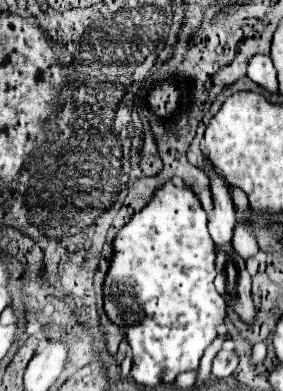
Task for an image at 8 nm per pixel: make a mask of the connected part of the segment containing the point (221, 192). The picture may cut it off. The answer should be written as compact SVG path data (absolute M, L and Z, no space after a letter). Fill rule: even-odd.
M219 174L211 176L211 190L213 190L213 204L215 204L215 218L209 220L209 234L215 242L215 248L221 250L223 244L231 242L237 220L235 220L235 208L233 208L227 182Z

